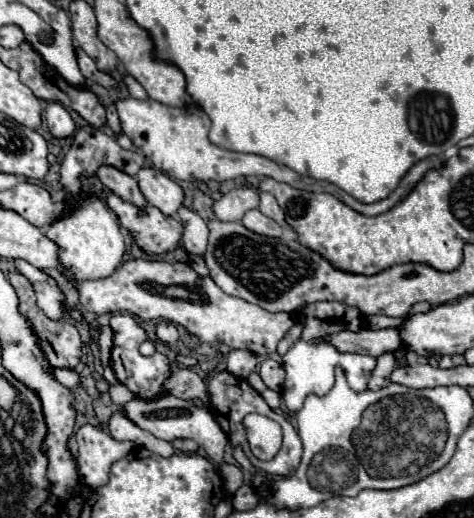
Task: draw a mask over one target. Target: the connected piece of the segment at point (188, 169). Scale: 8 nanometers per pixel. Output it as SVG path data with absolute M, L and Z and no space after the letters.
M121 98L121 100L117 100L117 114L119 114L119 120L121 120L123 132L133 140L133 144L143 150L143 154L147 156L147 160L155 168L167 172L171 178L189 180L189 182L209 182L209 180L225 182L225 180L233 180L233 178L239 178L239 176L271 176L271 178L275 178L279 182L285 182L285 184L291 184L299 190L329 192L335 198L339 198L341 202L345 202L349 208L353 208L353 210L357 210L365 216L377 216L377 214L387 212L389 208L393 208L399 200L403 200L413 190L413 186L423 178L423 174L427 170L441 166L441 160L419 160L417 164L413 164L409 168L409 172L403 176L399 186L387 198L383 198L379 202L373 202L373 204L363 204L357 198L349 196L345 190L337 188L335 184L315 180L311 176L301 176L295 170L291 170L289 166L277 164L277 162L265 158L265 156L259 156L259 154L231 152L231 150L225 150L225 148L213 144L207 138L209 128L211 128L211 120L201 108L195 108L195 106L191 106L191 108L173 108L173 106L165 106L165 104L161 104L157 100L151 100L151 98L147 98L147 100Z

